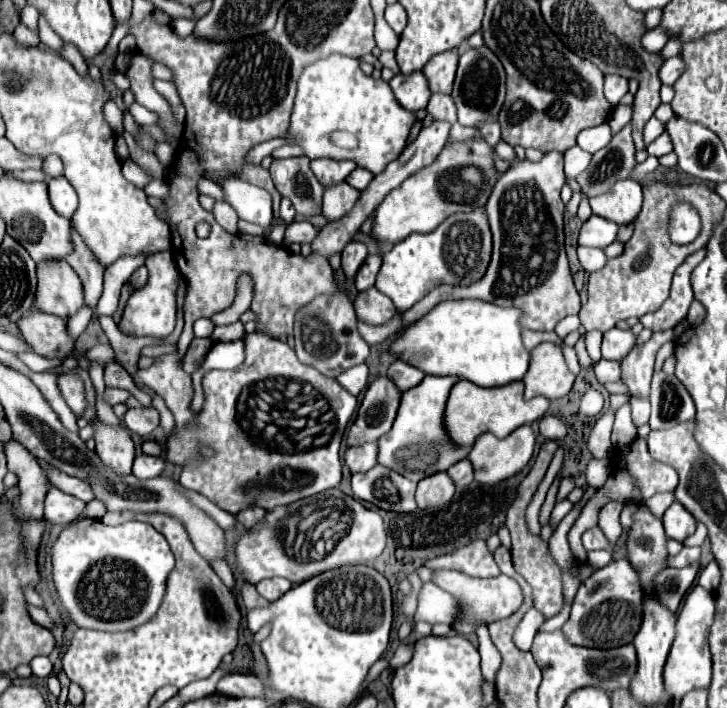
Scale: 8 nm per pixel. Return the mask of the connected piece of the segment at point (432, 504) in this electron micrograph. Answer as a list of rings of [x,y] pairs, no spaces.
[[[439,472],[419,482],[417,504],[419,508],[437,508],[447,504],[453,494],[455,494],[455,482],[447,476],[447,472]]]

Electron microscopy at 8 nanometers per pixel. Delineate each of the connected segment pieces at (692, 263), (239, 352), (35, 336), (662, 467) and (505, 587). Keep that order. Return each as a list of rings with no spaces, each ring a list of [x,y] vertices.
[[[705,248],[697,250],[695,254],[691,254],[675,272],[673,276],[673,288],[671,288],[671,296],[669,300],[653,314],[647,314],[641,318],[641,324],[645,328],[651,328],[653,332],[657,330],[667,330],[667,328],[675,328],[675,324],[685,318],[689,304],[693,302],[693,290],[691,290],[691,282],[689,276],[693,272],[693,268],[697,266],[697,262],[701,262],[705,258]]]
[[[235,340],[235,342],[215,342],[209,350],[209,354],[205,356],[205,360],[199,364],[199,368],[193,372],[193,386],[195,386],[195,396],[191,402],[191,408],[195,408],[195,413],[201,412],[203,406],[203,388],[201,388],[201,380],[203,374],[207,370],[213,368],[221,368],[221,370],[235,370],[237,366],[243,364],[243,356],[245,356],[245,344],[243,340]]]
[[[31,308],[17,320],[17,326],[33,350],[45,358],[65,356],[73,350],[73,340],[67,336],[65,322],[59,316]]]
[[[643,438],[617,450],[613,458],[615,472],[629,472],[635,486],[641,492],[641,500],[649,500],[661,492],[673,492],[677,488],[677,470],[669,464],[653,460]]]
[[[435,570],[433,582],[463,602],[463,606],[465,606],[463,620],[459,620],[459,624],[453,626],[453,630],[459,634],[471,634],[473,620],[483,620],[485,624],[491,624],[495,620],[503,620],[505,616],[511,616],[523,602],[523,594],[521,594],[519,584],[513,578],[503,576],[503,574],[495,576],[495,578],[481,580],[481,578],[471,578],[463,572],[455,572],[455,570]]]

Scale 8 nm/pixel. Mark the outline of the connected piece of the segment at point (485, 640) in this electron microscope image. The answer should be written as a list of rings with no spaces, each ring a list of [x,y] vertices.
[[[475,622],[475,632],[479,636],[479,654],[481,654],[481,670],[483,670],[483,678],[493,682],[495,672],[501,666],[501,654],[499,650],[493,646],[487,626],[481,622]]]

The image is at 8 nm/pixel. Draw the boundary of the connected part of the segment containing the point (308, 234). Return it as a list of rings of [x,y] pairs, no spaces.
[[[299,220],[299,222],[293,222],[287,226],[285,230],[285,240],[287,242],[299,242],[299,244],[305,244],[305,242],[311,242],[313,238],[317,236],[317,230],[311,222],[307,220]]]

